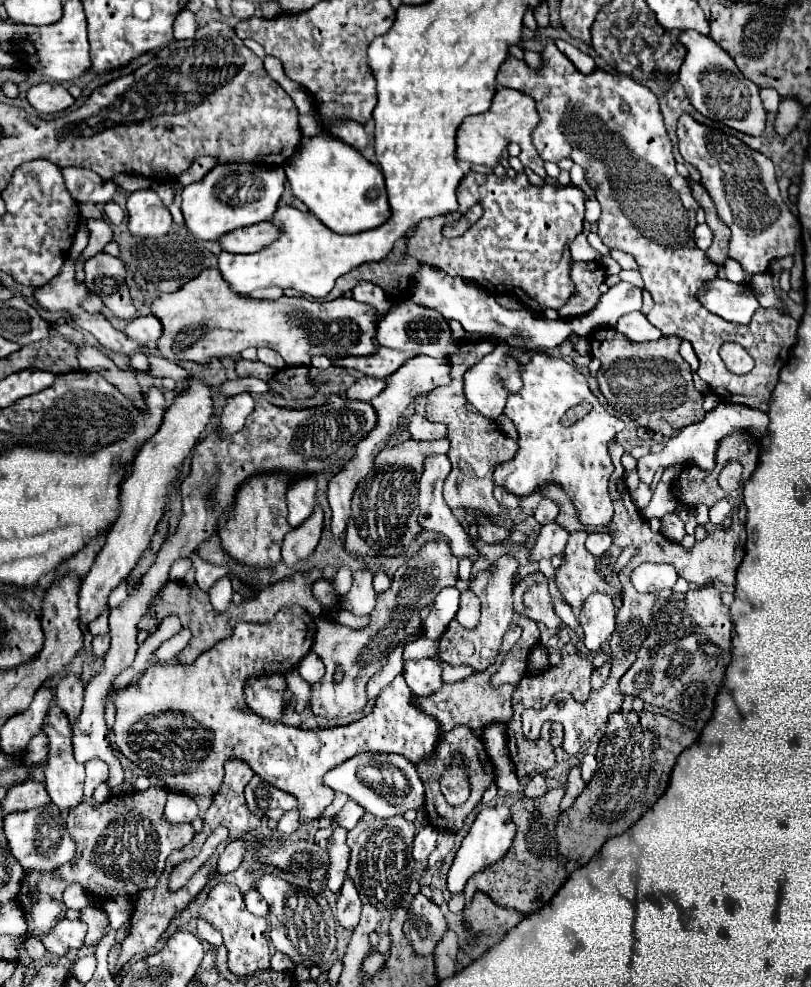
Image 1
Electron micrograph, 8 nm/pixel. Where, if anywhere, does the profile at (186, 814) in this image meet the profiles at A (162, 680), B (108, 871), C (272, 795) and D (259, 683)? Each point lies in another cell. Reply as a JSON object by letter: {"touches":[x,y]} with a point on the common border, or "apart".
{"A":{"touches":[182,793]},"B":{"touches":[165,817]},"C":"apart","D":"apart"}

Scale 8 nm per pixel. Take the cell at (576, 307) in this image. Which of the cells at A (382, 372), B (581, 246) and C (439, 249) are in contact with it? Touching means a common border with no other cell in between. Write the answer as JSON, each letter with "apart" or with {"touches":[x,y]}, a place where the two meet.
{"A":"apart","B":{"touches":[586,262]},"C":{"touches":[573,284]}}

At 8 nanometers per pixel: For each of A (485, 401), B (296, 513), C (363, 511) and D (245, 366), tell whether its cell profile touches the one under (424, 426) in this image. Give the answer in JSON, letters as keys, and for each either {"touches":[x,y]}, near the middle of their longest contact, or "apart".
{"A":"apart","B":"apart","C":{"touches":[427,440]},"D":"apart"}

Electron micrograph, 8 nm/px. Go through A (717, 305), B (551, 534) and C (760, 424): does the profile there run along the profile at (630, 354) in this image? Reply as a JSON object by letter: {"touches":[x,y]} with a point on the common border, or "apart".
{"A":"apart","B":"apart","C":{"touches":[680,430]}}

